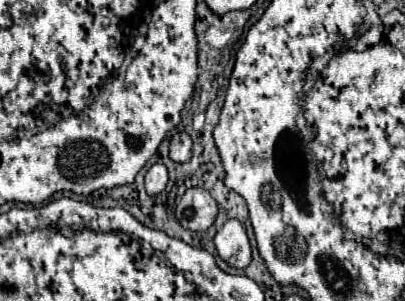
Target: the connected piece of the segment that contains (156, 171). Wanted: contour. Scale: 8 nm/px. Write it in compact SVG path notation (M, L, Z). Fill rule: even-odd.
M155 163L145 175L145 191L149 195L159 195L167 185L167 169L163 163Z

